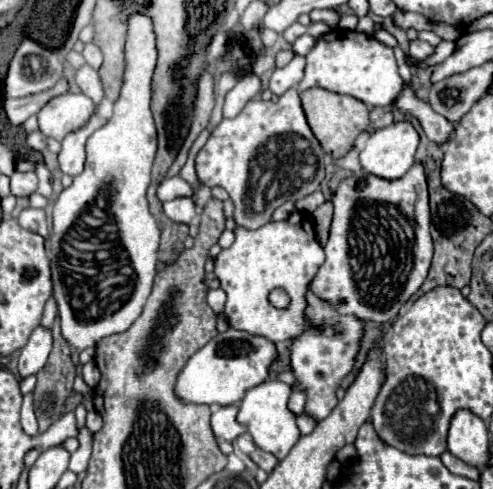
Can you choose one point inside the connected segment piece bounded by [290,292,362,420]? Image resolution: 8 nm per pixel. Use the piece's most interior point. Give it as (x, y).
(319, 362)

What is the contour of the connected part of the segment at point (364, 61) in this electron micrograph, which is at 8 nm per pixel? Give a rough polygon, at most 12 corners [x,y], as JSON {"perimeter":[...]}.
{"perimeter":[[330,30],[306,54],[300,90],[390,106],[402,90],[394,50]]}

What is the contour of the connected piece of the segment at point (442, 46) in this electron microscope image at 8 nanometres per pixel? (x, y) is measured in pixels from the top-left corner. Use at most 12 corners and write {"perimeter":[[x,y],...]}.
{"perimeter":[[442,40],[420,66],[440,64],[456,50],[456,40]]}

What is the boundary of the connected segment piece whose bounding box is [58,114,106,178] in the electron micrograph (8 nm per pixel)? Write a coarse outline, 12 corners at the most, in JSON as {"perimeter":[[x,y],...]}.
{"perimeter":[[106,120],[90,122],[62,140],[60,170],[76,178],[84,170],[86,140]]}

